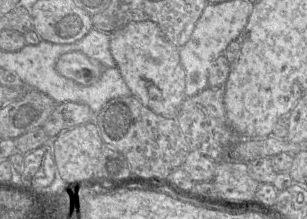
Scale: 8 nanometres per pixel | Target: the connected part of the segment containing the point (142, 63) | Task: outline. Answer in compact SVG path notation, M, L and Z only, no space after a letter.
M153 21L130 22L109 34L110 52L131 94L154 113L176 119L185 97L186 74L180 61L179 49L168 41Z

